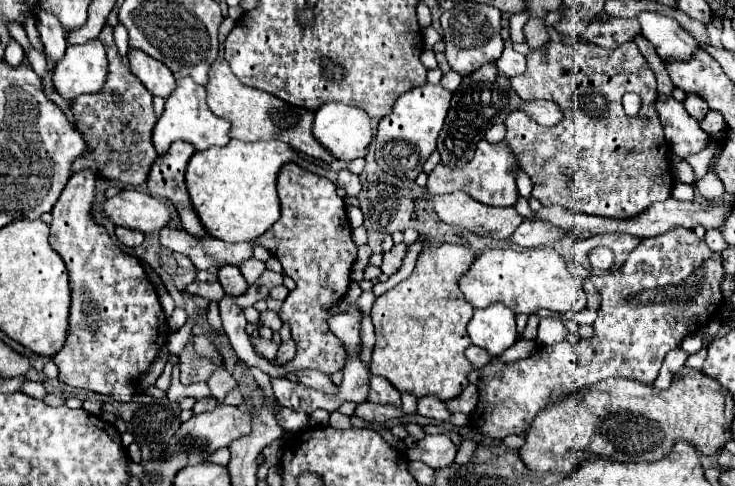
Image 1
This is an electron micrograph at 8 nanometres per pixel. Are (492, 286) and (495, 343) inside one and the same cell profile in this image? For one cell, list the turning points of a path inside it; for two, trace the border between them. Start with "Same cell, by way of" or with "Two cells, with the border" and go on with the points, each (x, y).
Two cells, with the border (475, 308), (484, 308), (488, 307), (488, 305), (493, 305), (497, 302), (500, 302), (501, 304), (506, 305), (506, 307), (513, 309), (515, 314)

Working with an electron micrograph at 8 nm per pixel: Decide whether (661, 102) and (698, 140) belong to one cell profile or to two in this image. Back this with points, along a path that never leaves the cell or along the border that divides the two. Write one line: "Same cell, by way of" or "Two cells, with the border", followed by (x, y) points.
Same cell, by way of (680, 121)

